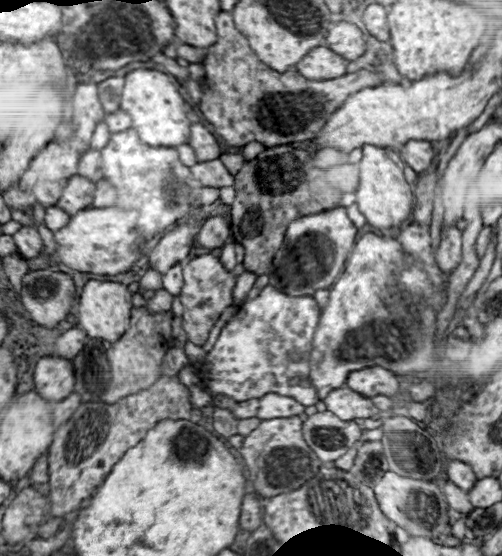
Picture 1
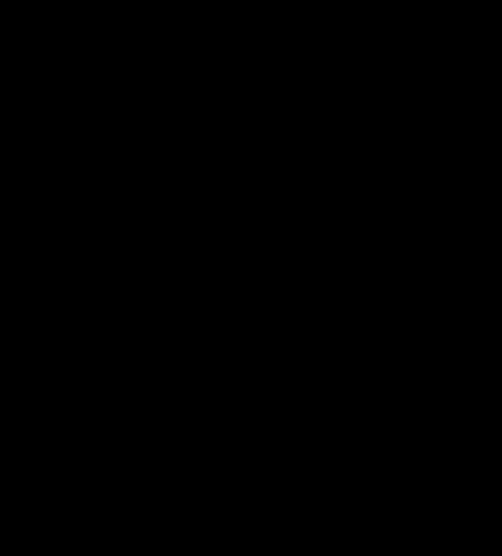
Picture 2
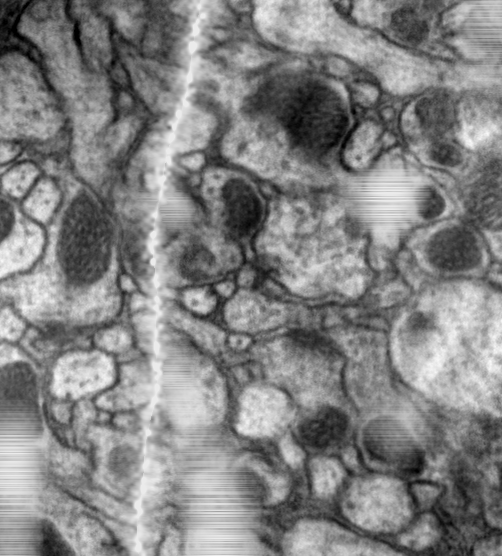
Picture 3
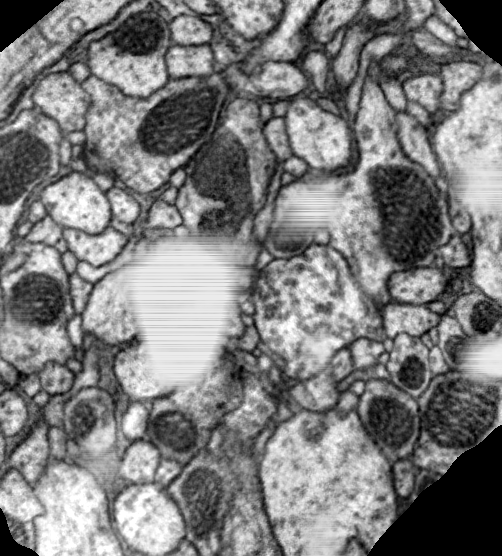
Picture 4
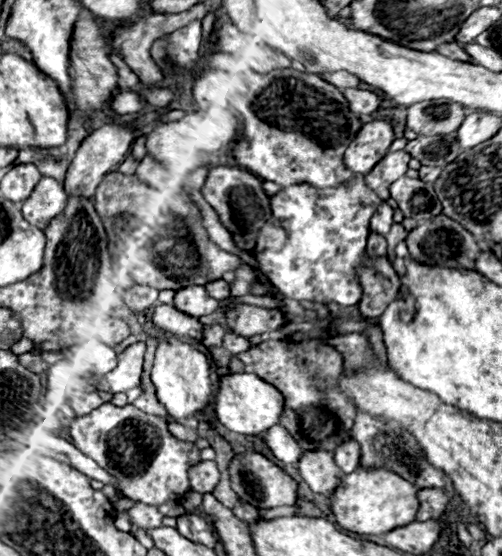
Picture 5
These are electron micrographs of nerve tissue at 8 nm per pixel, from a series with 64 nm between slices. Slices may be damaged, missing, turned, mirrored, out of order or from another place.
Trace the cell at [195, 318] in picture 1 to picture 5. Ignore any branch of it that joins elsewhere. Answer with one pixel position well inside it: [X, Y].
[244, 320]

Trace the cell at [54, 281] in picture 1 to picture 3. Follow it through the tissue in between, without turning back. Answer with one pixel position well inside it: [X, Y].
[254, 483]

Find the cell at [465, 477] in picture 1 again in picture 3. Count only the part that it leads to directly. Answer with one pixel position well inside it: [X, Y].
[441, 52]

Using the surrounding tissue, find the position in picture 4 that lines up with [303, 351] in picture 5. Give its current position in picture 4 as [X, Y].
[226, 366]

